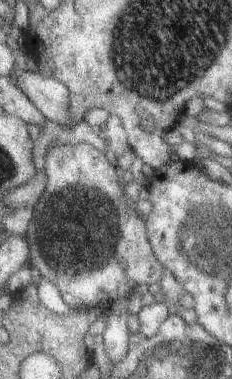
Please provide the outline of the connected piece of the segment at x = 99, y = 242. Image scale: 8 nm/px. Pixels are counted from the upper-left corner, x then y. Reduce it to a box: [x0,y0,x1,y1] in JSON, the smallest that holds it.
[24,143,164,309]

